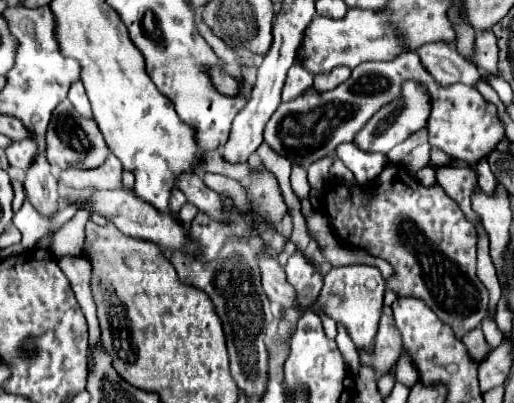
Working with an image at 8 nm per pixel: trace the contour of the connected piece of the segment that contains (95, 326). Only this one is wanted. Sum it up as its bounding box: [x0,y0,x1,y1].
[57,256,99,342]

